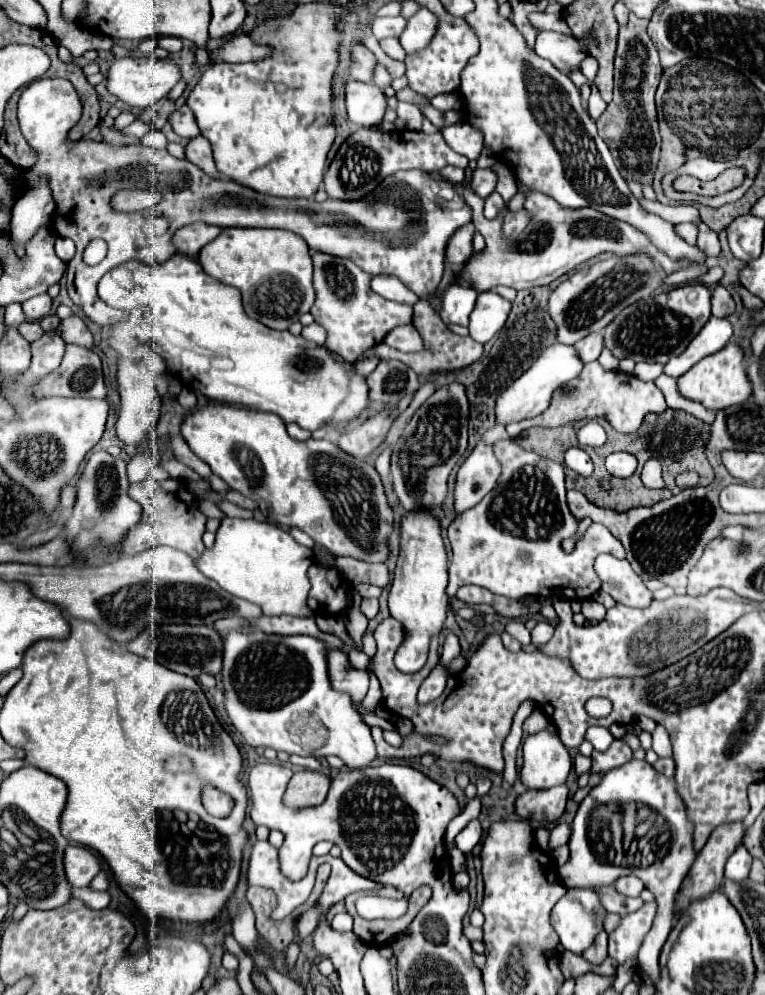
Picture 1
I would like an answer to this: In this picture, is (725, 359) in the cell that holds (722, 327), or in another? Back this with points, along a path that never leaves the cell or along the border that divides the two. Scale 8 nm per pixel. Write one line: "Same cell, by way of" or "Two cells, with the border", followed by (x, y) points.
Two cells, with the border (678, 379), (688, 372), (692, 366), (710, 357), (712, 354), (718, 353), (731, 341)

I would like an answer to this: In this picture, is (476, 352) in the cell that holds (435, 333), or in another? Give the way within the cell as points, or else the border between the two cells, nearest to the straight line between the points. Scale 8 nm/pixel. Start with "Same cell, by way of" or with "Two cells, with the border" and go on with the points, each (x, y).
Same cell, by way of (454, 339)

